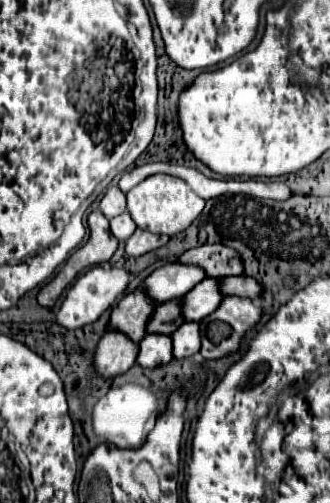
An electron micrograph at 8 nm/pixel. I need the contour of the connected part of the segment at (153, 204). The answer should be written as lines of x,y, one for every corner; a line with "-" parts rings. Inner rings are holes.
168,174
148,176
144,182
134,186
126,194
126,198
128,198
128,214
132,216
132,220
140,230
166,236
176,236
182,230
186,230
204,208
204,200
184,180

